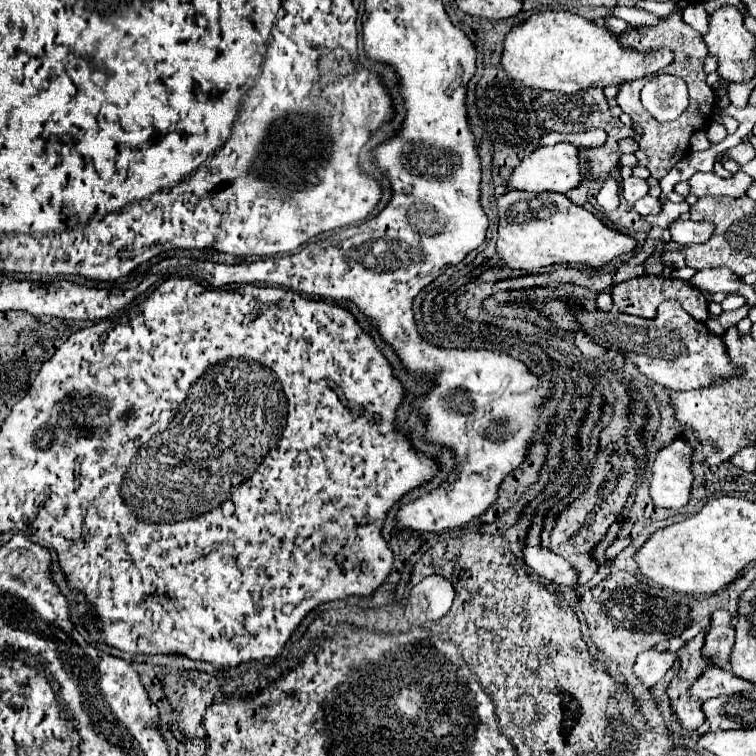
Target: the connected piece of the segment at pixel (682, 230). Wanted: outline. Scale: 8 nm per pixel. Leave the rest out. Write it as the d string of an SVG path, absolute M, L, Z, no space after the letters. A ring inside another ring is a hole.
M677 218L671 226L673 242L679 244L705 244L713 236L713 222L693 222L693 220L681 220Z

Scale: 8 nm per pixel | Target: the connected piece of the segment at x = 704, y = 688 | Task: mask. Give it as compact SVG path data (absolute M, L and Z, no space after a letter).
M711 666L695 682L691 696L701 698L701 700L709 700L715 696L737 694L737 692L747 692L747 690L751 692L751 690L755 690L755 686L751 682L745 682L739 676L733 676L729 670L721 670L719 666Z

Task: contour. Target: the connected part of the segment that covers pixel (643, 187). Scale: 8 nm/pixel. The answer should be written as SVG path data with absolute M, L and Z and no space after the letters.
M635 176L623 180L621 184L623 184L623 198L625 198L629 204L635 204L635 202L641 200L643 196L647 196L647 192L649 192L647 180L639 180L639 178L635 178Z

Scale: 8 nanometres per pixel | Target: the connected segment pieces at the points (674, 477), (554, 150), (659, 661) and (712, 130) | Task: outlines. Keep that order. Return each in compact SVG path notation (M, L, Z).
M675 440L663 448L653 466L651 498L661 508L683 508L689 502L693 472L693 448L685 440Z
M555 144L555 146L543 146L531 156L523 158L517 172L511 174L509 190L527 190L527 192L569 192L577 188L583 180L581 174L581 162L579 162L579 150L573 144Z
M649 648L645 652L641 652L637 656L637 662L635 662L635 674L643 680L645 686L655 686L665 674L667 670L673 666L675 662L675 654L669 652L669 650L657 650L657 648Z
M713 122L713 124L709 126L709 130L707 130L707 140L709 140L711 144L719 144L725 136L727 136L725 128L723 128L721 124L717 124L717 122Z

